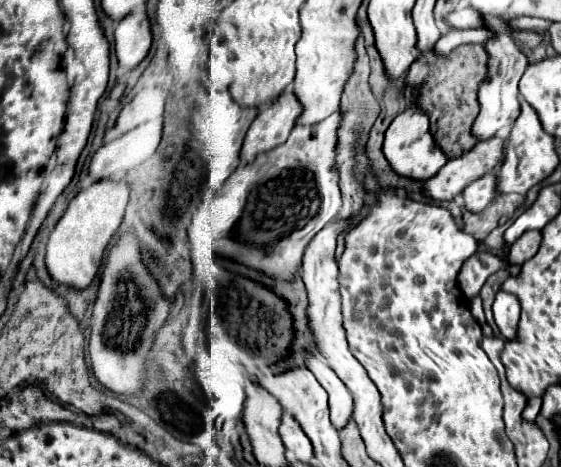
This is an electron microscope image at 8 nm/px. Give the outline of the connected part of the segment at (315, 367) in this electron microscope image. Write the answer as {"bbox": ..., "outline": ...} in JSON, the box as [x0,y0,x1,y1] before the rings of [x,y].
{"bbox":[305,352,353,430],"outline":[[[307,352],[305,364],[321,382],[321,386],[327,390],[331,422],[337,430],[341,430],[341,424],[345,424],[345,420],[349,420],[353,414],[353,398],[349,396],[349,390],[345,388],[345,384],[341,384],[337,374],[313,352]]]}

